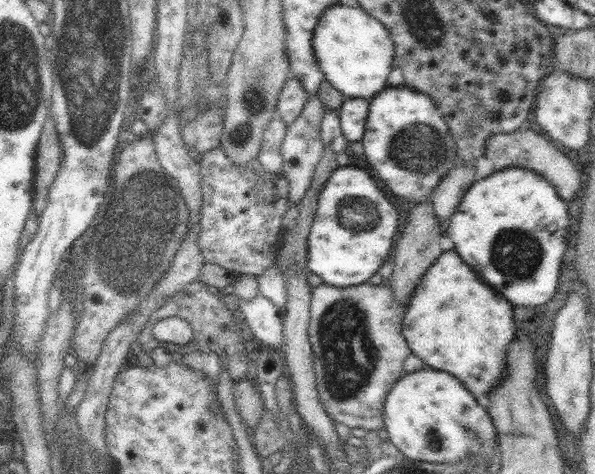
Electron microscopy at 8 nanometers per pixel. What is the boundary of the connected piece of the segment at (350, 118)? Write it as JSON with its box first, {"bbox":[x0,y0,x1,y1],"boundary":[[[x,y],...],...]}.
{"bbox":[338,98,369,143],"boundary":[[[345,98],[338,112],[342,133],[349,143],[363,141],[369,102],[360,98]]]}

